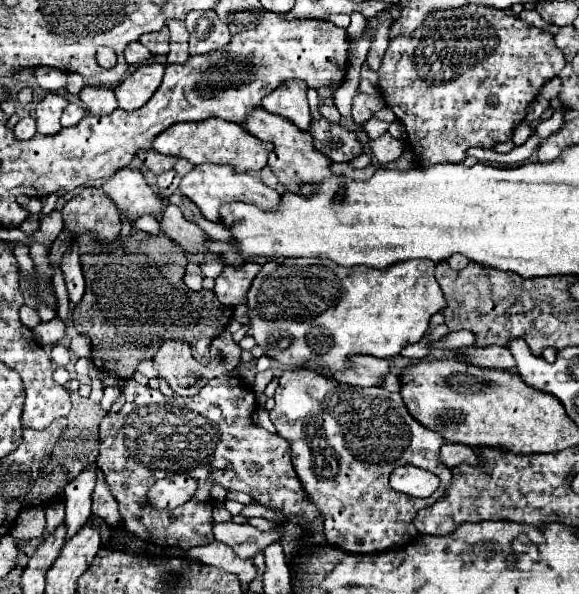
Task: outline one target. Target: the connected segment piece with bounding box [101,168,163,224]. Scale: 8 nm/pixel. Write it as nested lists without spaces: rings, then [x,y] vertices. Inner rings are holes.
[[[121,168],[121,172],[111,176],[101,188],[117,206],[119,214],[125,214],[131,224],[139,216],[159,214],[163,210],[161,198],[149,188],[139,170]]]

